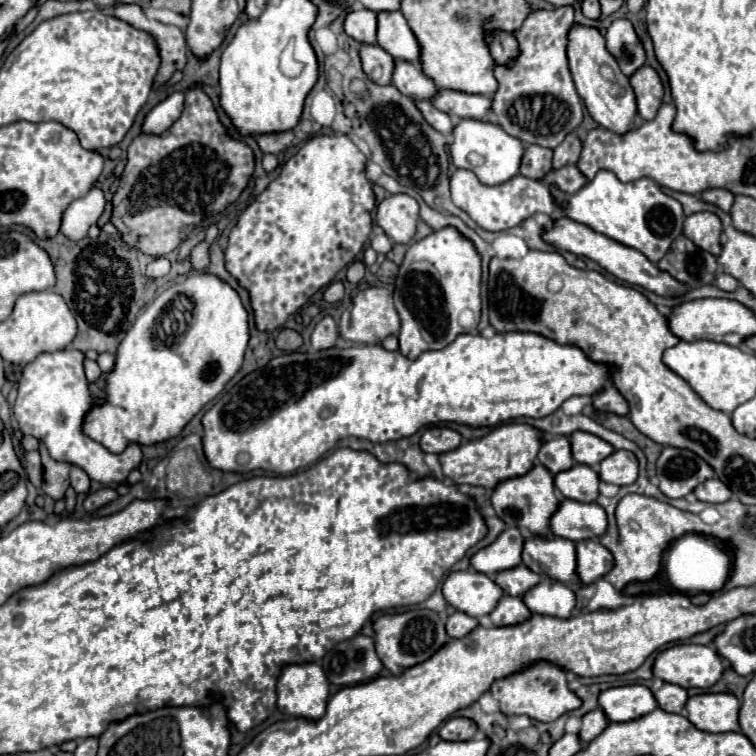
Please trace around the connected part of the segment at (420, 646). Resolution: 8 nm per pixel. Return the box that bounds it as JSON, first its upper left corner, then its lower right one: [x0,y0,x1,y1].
[374,609,450,677]

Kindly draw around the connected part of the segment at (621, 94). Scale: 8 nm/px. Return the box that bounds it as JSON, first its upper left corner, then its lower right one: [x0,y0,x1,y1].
[568,25,638,135]

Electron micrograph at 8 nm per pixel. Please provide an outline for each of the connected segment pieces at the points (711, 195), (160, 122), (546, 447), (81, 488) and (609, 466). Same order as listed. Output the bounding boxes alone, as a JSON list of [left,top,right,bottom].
[[702,189,734,211],[142,93,184,135],[538,437,576,475],[70,469,90,493],[600,451,638,485]]

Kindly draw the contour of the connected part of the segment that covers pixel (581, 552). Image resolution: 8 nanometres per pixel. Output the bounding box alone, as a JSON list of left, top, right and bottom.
[576,539,614,585]

